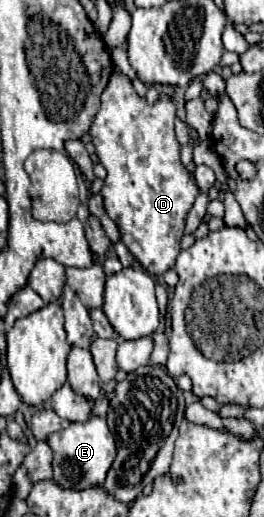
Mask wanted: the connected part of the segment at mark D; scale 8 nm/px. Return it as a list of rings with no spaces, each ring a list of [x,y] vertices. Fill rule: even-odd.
[[[113,73],[109,79],[109,85],[105,87],[101,95],[101,107],[97,115],[93,117],[89,135],[91,143],[95,145],[97,157],[107,169],[105,185],[101,189],[101,195],[105,199],[105,209],[109,217],[117,223],[121,241],[131,251],[137,265],[141,265],[147,273],[153,277],[161,277],[167,269],[175,267],[175,259],[181,251],[179,241],[183,237],[185,229],[185,217],[199,195],[199,187],[193,181],[193,177],[185,171],[181,159],[179,159],[179,141],[175,139],[173,131],[175,121],[175,105],[169,97],[161,95],[155,105],[147,105],[145,99],[139,99],[135,93],[131,81],[123,73]]]

